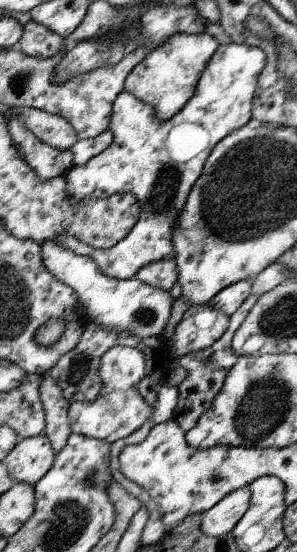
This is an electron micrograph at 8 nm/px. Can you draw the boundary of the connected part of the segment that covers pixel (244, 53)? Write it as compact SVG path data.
M234 42L226 46L219 46L216 54L206 64L192 98L184 104L180 112L168 118L166 122L160 122L156 118L154 114L156 110L150 104L138 100L138 97L128 91L121 92L117 96L117 102L114 103L113 122L109 124L113 141L100 154L88 160L84 166L75 164L65 176L68 180L68 194L72 202L90 202L90 200L105 199L114 194L132 194L140 202L138 224L134 224L133 230L120 243L106 249L92 248L78 240L76 236L70 236L66 232L54 236L54 242L62 248L73 250L78 253L78 256L92 258L98 264L98 268L106 273L106 276L122 280L136 276L138 270L150 262L175 258L173 231L178 216L181 216L182 208L185 208L190 189L201 176L204 163L214 147L225 136L247 125L251 120L254 91L257 87L258 76L265 64L265 52L258 47Z

